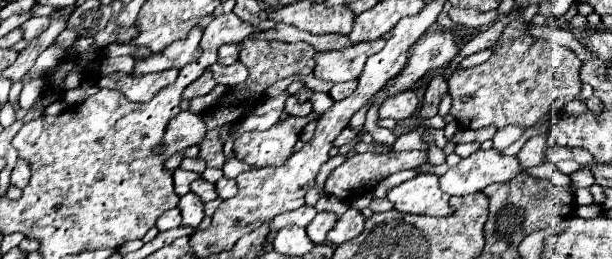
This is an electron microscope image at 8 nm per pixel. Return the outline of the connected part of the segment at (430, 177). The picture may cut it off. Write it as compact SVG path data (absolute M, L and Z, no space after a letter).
M419 174L387 192L387 198L395 204L395 210L403 214L427 214L427 216L451 216L453 206L449 204L449 194L439 188L439 176L435 174Z

